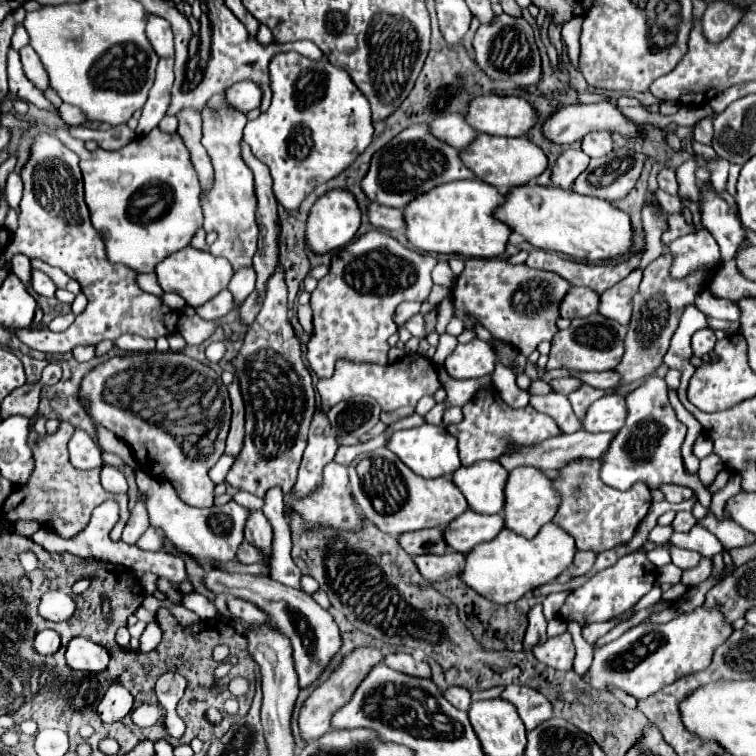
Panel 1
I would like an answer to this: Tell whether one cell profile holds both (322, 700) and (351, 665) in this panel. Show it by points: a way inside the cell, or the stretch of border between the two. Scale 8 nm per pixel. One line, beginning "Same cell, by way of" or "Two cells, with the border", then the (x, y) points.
Same cell, by way of (333, 681)

